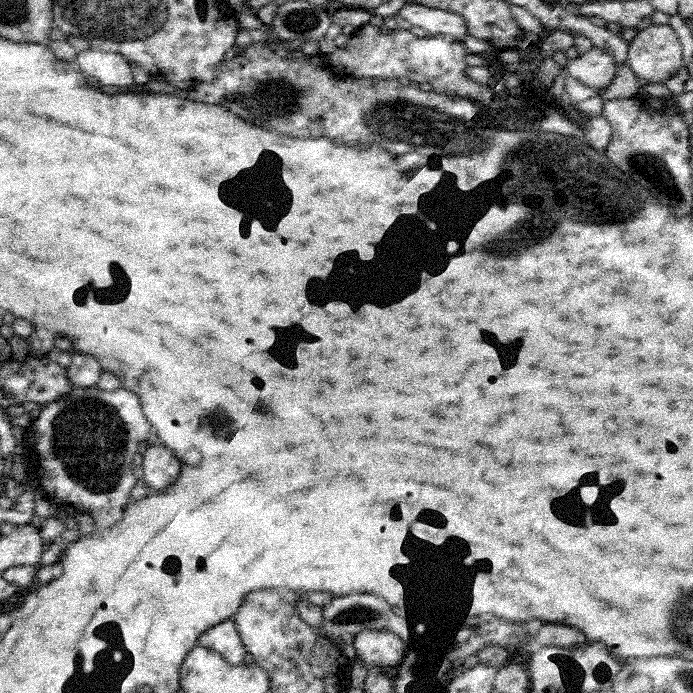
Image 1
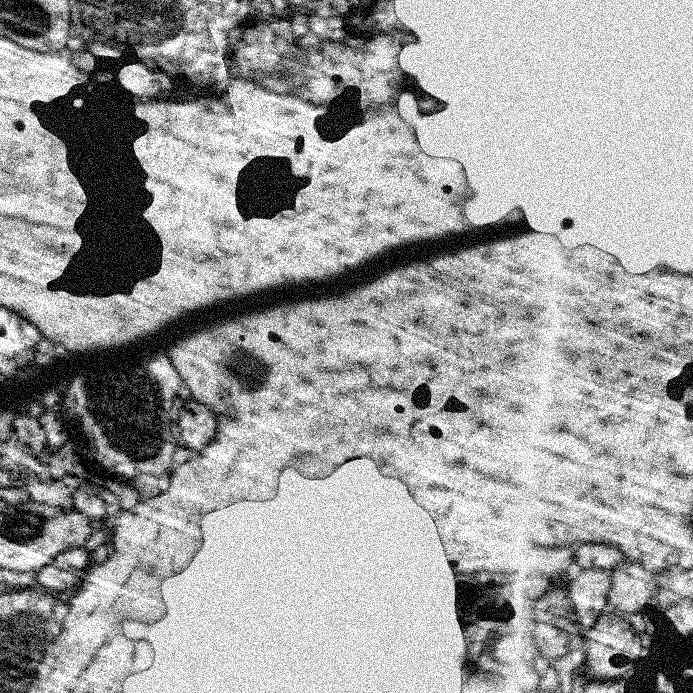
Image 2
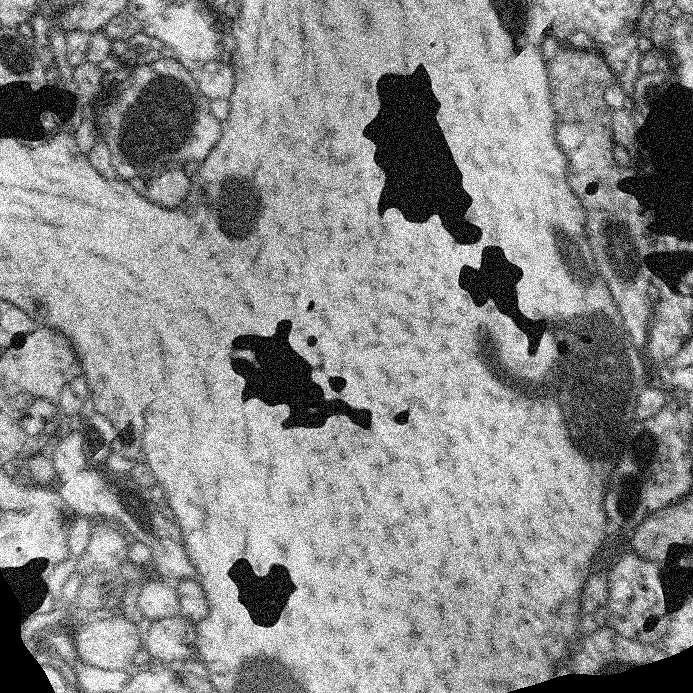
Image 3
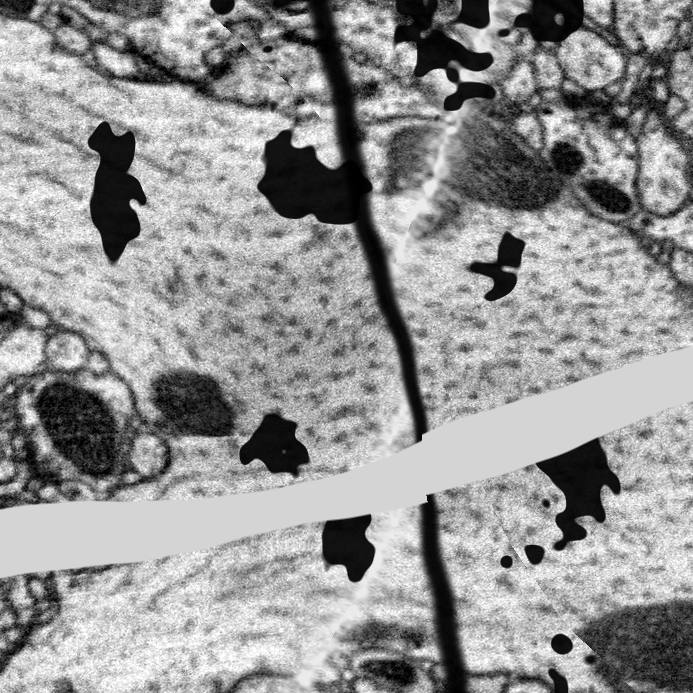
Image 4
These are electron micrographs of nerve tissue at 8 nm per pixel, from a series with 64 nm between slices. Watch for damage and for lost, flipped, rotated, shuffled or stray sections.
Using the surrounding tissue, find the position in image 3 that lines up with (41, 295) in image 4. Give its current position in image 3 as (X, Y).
(250, 33)

